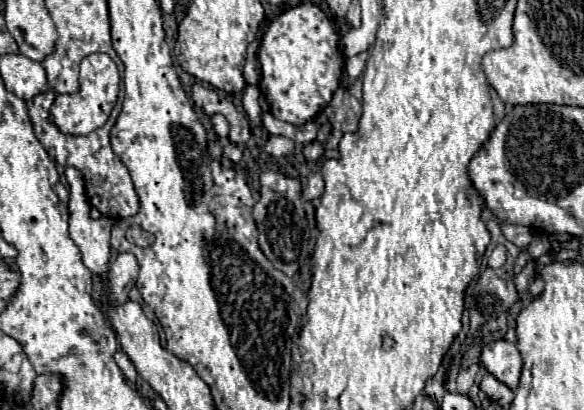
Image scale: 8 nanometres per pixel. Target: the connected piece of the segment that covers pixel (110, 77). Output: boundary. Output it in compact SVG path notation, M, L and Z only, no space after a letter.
M91 54L81 62L77 94L57 96L50 110L51 121L65 134L89 134L107 122L117 102L117 94L119 94L119 70L115 62L107 54Z

